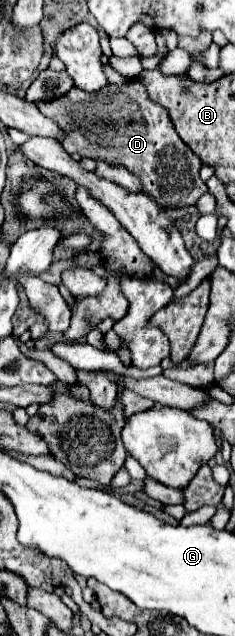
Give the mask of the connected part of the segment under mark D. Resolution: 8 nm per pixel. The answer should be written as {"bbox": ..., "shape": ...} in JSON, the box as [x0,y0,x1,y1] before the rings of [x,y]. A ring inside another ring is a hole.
{"bbox":[38,78,208,208],"shape":[[[136,78],[128,80],[124,86],[110,84],[96,94],[72,88],[64,98],[44,102],[44,106],[38,108],[44,116],[68,130],[68,138],[62,142],[68,154],[78,152],[84,158],[126,168],[140,178],[142,192],[164,208],[192,206],[204,192],[208,192],[206,182],[200,178],[200,158],[180,140],[172,128],[168,112],[148,100],[144,86],[140,86]]]}

